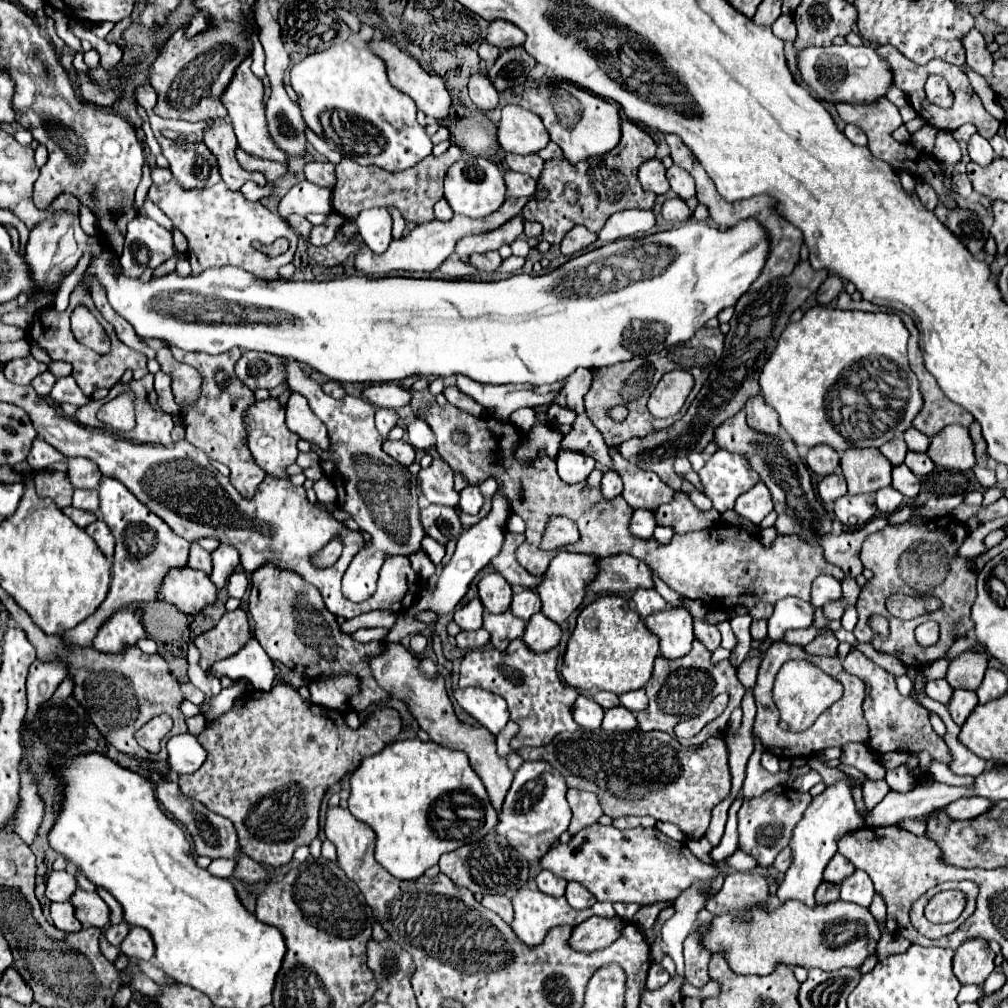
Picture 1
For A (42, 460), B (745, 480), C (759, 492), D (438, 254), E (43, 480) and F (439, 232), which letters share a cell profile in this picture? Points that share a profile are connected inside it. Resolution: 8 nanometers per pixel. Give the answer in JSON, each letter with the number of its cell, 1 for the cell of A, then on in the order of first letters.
{"A":1,"B":2,"C":3,"D":4,"E":5,"F":4}

